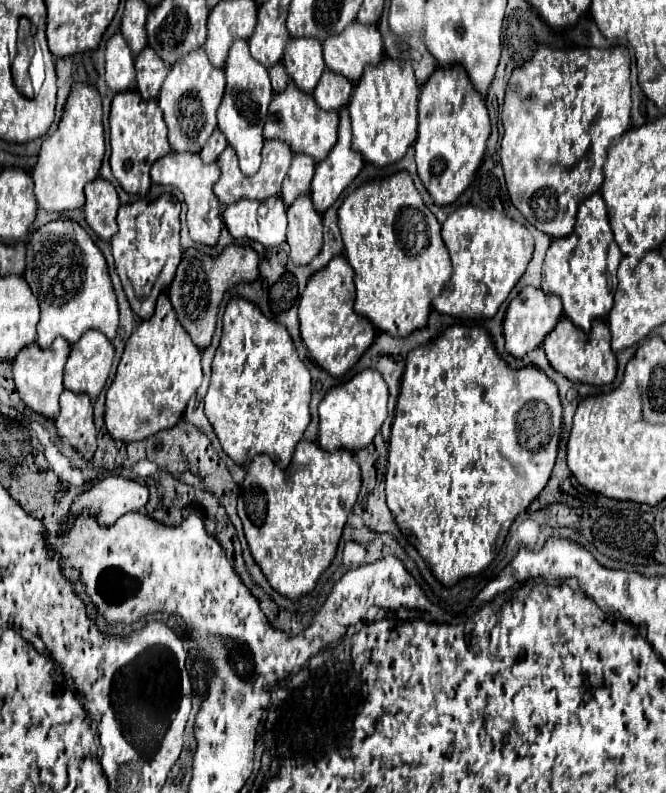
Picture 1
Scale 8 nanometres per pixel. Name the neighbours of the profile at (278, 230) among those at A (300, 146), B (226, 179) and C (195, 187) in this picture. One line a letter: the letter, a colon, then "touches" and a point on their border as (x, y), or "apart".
A: apart
B: touches (252, 199)
C: touches (222, 216)

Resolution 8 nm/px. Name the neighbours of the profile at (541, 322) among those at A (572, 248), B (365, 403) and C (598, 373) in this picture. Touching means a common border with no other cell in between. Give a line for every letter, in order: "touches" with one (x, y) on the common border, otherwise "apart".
A: touches (555, 295)
B: apart
C: touches (550, 331)

